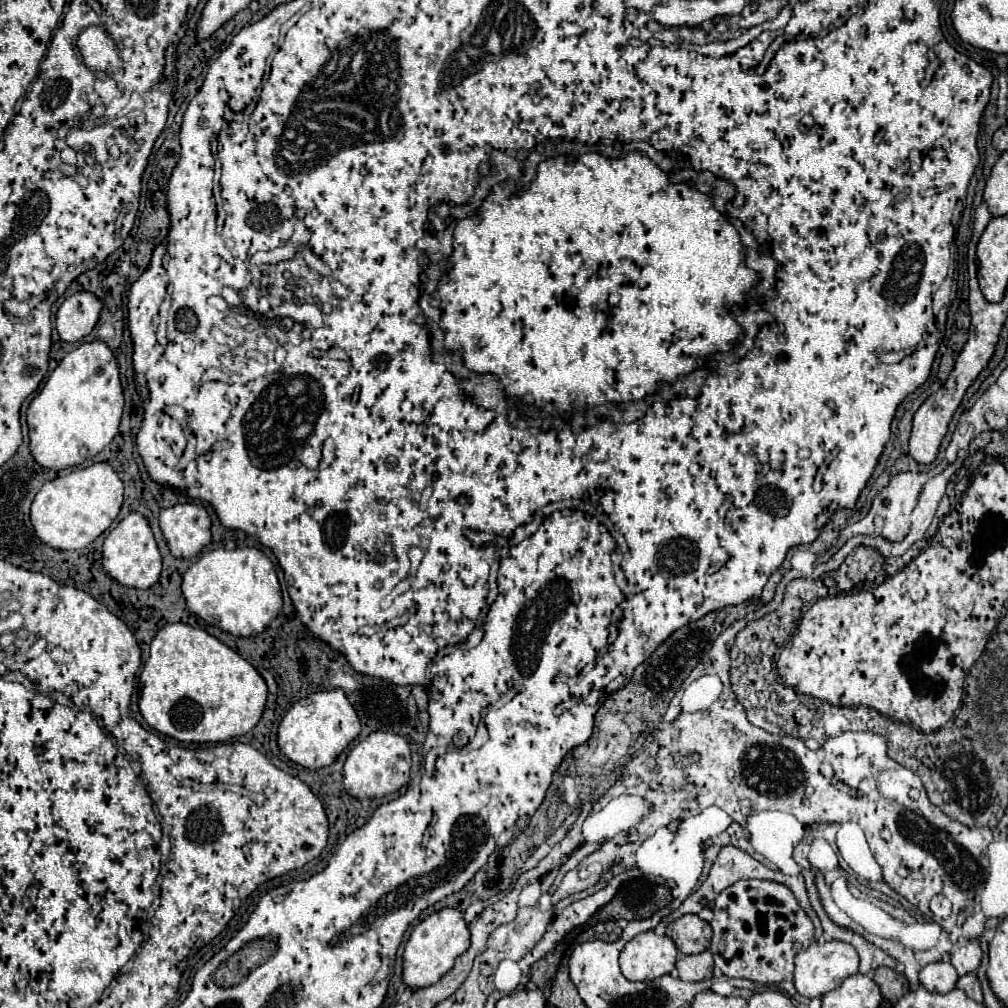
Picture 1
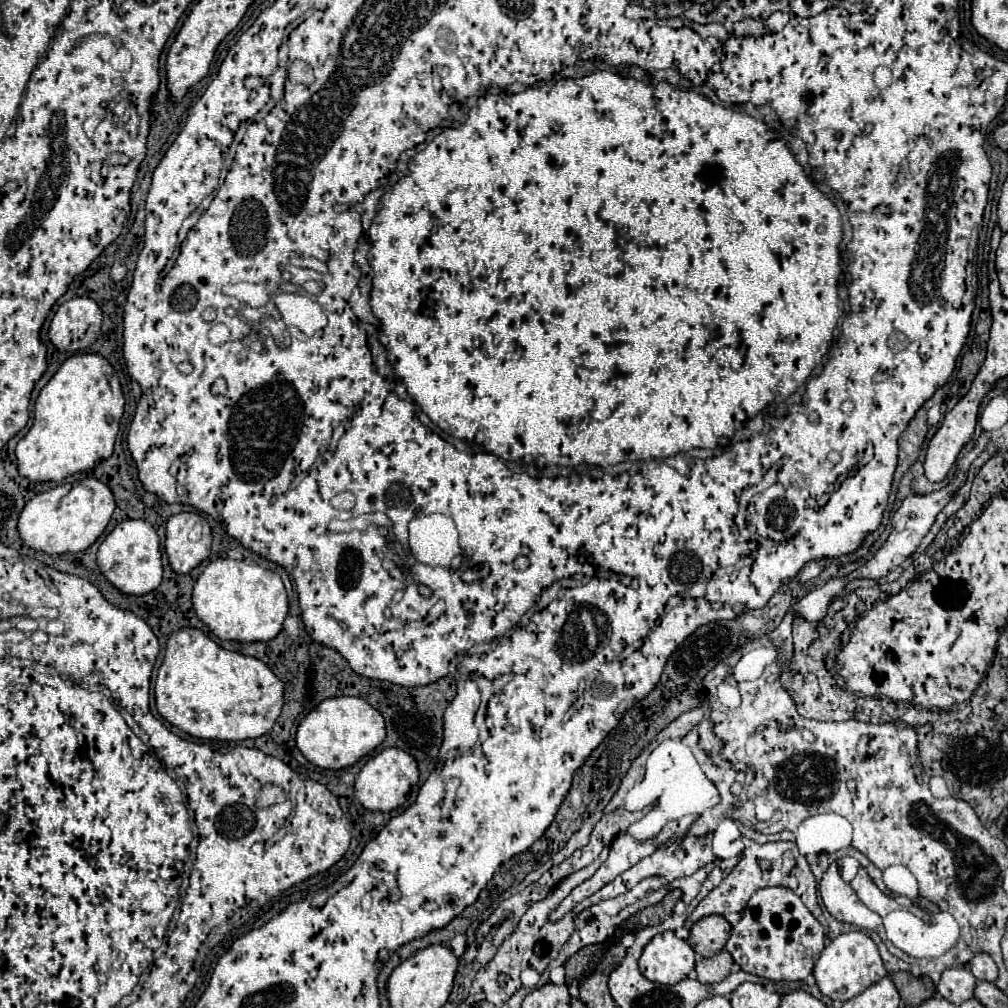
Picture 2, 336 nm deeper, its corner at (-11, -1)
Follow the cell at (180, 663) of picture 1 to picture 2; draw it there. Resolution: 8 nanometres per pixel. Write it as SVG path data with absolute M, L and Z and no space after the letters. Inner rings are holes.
M196 628L174 632L156 676L158 714L202 740L242 741L268 734L284 704L284 684L258 658L230 652Z

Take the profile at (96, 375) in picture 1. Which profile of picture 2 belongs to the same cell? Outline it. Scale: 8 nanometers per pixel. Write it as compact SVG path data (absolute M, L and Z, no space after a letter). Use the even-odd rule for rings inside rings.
M100 354L70 356L36 398L34 424L28 430L28 434L16 444L18 474L32 482L60 482L66 476L94 468L98 462L112 456L122 412L124 412L124 394L114 368Z

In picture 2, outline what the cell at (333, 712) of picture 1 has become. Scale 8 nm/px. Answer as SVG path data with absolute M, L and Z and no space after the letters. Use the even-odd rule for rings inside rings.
M336 696L320 702L298 726L296 746L318 768L342 770L372 754L386 738L384 720L366 700L356 696Z

